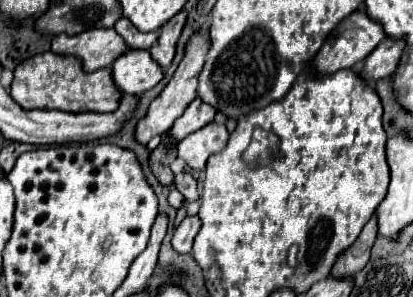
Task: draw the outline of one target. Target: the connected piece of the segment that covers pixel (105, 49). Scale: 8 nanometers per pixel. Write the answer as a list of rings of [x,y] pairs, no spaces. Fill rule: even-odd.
[[[88,29],[80,35],[56,35],[52,39],[52,51],[58,55],[76,55],[82,59],[84,71],[92,73],[102,67],[110,67],[126,47],[124,39],[114,29]]]

